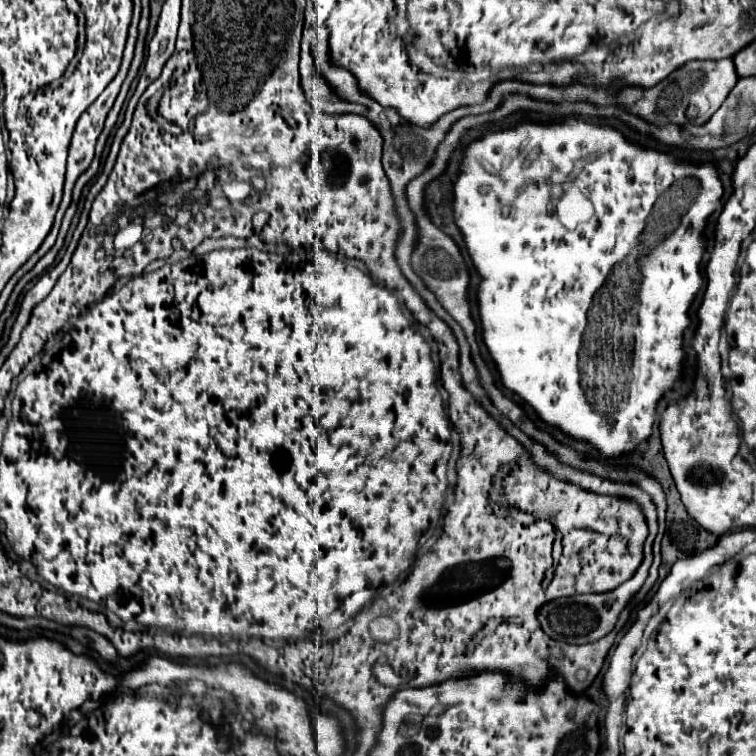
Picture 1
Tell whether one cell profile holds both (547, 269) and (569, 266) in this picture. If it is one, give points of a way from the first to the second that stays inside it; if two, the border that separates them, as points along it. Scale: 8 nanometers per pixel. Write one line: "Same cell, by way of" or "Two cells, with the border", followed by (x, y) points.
Same cell, by way of (558, 266)

